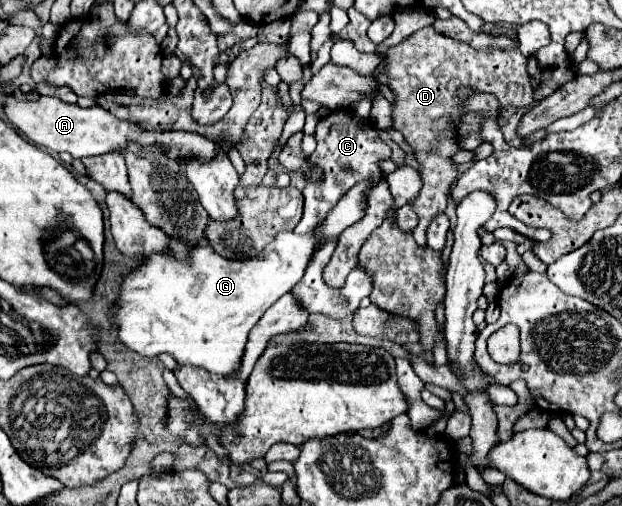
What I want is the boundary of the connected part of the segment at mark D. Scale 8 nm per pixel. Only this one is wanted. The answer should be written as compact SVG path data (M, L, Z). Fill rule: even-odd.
M432 25L418 29L412 33L408 39L402 43L390 47L386 51L386 61L384 61L384 73L388 77L388 89L394 95L392 101L392 127L398 129L406 143L412 147L412 153L418 161L418 173L422 179L422 189L416 195L414 201L410 201L410 207L418 215L418 225L414 229L414 239L418 245L426 243L426 227L430 219L446 209L448 203L448 193L452 183L458 177L458 165L452 161L452 157L460 151L460 139L456 139L456 119L464 117L464 103L468 97L458 97L458 89L470 87L474 95L478 93L488 93L494 95L500 101L502 109L524 109L524 107L534 107L534 87L532 87L532 77L528 75L528 59L518 51L478 51L472 49L468 43L462 43L458 39L446 37L438 31L434 31Z

